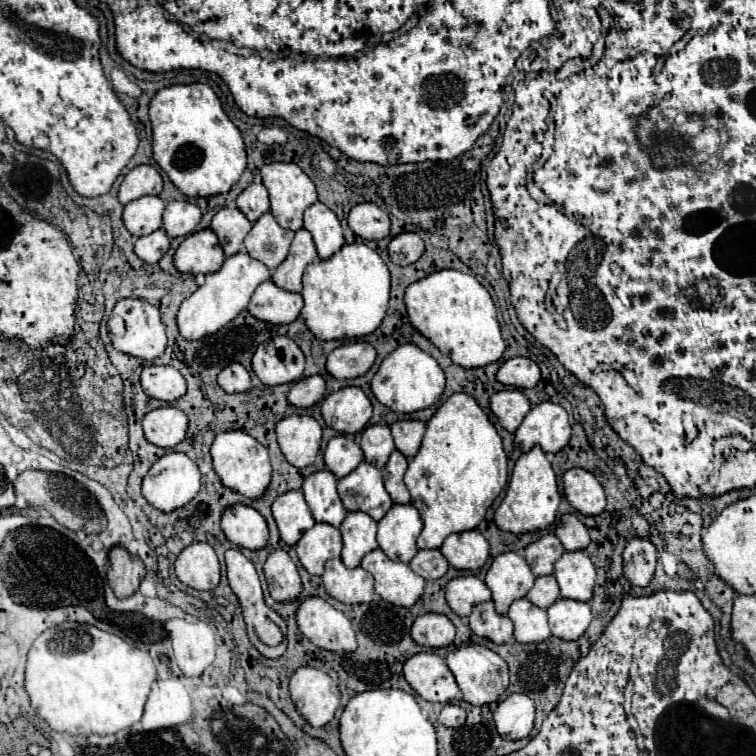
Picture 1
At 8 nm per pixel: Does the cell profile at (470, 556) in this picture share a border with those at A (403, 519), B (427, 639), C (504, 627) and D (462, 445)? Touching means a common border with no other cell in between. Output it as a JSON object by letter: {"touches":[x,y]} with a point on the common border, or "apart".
{"A":"apart","B":"apart","C":"apart","D":{"touches":[455,532]}}

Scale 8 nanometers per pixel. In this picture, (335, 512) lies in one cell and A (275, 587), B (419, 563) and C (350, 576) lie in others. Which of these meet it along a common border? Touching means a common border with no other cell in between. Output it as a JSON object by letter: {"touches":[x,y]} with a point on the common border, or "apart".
{"A":"apart","B":"apart","C":"apart"}

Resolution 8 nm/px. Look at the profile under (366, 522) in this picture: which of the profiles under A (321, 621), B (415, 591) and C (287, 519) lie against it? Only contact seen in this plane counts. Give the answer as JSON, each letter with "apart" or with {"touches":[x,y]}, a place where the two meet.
{"A":"apart","B":{"touches":[367,553]},"C":"apart"}

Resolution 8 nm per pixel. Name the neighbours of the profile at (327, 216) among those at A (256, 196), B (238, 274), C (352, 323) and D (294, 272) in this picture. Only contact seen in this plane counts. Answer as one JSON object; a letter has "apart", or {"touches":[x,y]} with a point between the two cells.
{"A":"apart","B":"apart","C":{"touches":[332,254]},"D":{"touches":[312,240]}}

